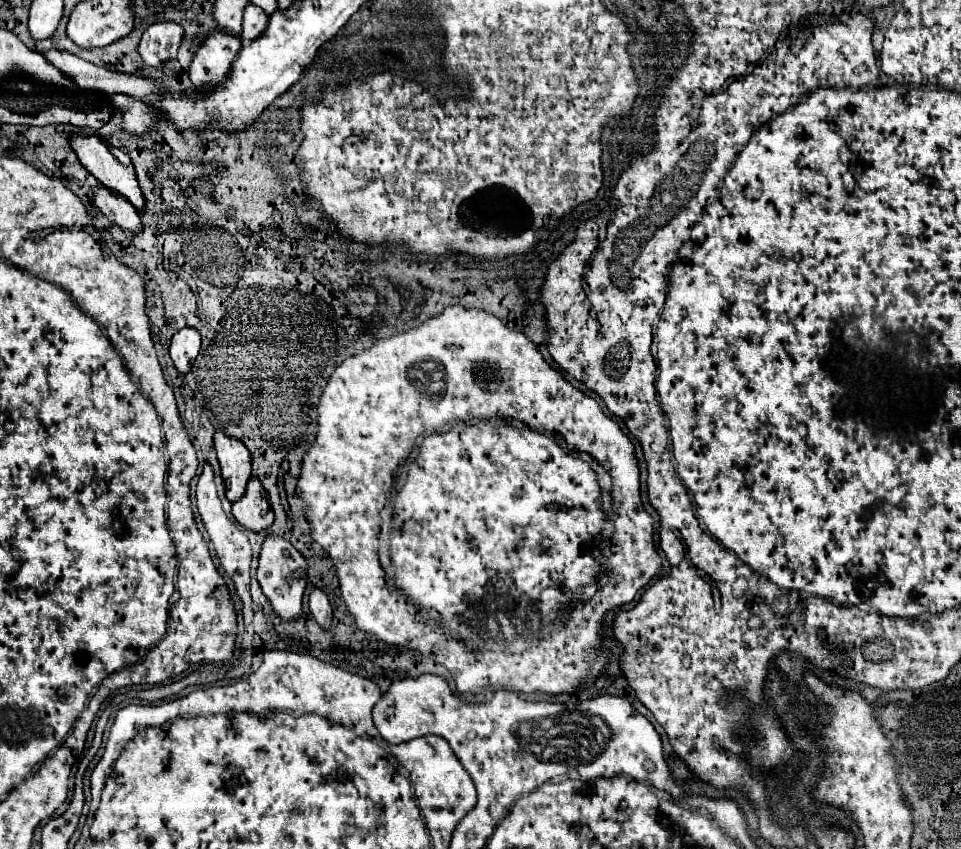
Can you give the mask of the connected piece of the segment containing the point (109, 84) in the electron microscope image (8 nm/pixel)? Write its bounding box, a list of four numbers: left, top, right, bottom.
[44,50,162,100]

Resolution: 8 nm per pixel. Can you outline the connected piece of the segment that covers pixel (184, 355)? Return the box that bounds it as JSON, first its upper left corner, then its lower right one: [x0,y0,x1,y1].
[170,328,200,374]

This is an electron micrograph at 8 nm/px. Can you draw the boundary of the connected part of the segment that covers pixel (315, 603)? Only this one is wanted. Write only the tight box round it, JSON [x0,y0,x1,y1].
[310,590,332,630]

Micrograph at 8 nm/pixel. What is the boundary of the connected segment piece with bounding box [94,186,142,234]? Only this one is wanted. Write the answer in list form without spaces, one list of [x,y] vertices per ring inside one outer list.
[[[100,186],[94,196],[94,202],[102,210],[102,214],[110,222],[118,224],[122,230],[128,230],[130,234],[138,234],[142,230],[142,222],[136,208],[132,208],[132,204],[126,202],[122,196],[116,196],[108,188]]]

